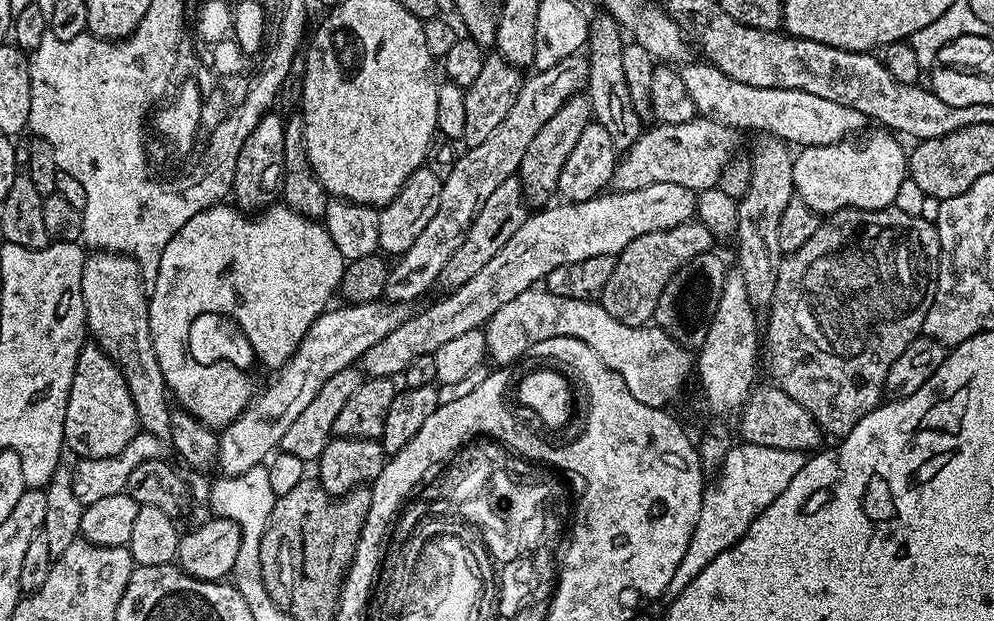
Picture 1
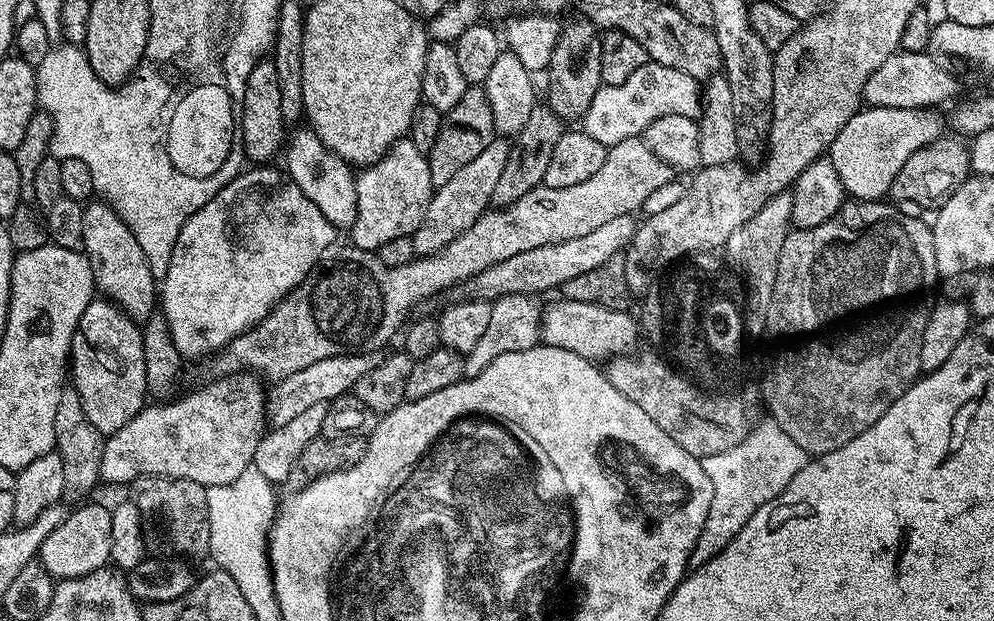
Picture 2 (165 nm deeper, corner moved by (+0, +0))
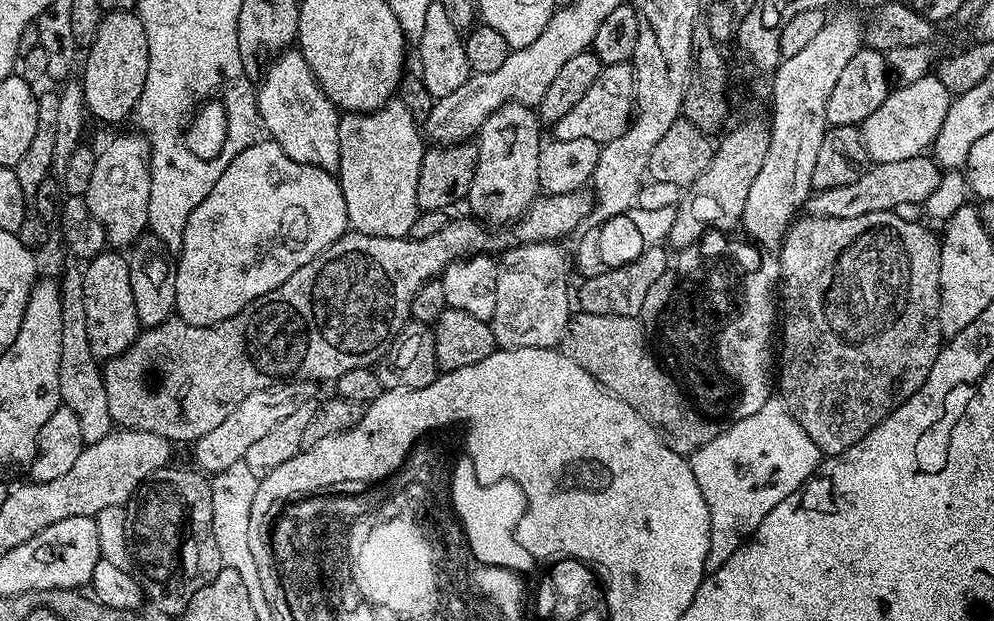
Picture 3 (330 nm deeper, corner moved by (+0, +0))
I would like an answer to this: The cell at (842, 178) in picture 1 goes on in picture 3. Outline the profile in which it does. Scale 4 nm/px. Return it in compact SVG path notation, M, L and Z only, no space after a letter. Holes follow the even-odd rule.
M934 74L896 87L889 91L886 102L882 102L882 106L878 106L878 110L874 110L874 114L865 119L860 128L869 161L878 164L902 162L906 158L925 153L933 145L954 99L952 93L946 90L946 86L942 86L942 82Z

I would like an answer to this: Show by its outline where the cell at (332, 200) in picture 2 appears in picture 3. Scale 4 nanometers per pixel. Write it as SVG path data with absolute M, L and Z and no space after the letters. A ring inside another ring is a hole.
M281 51L273 60L276 61L265 70L264 77L261 78L260 84L258 80L258 87L254 92L254 105L256 104L254 108L259 113L263 131L271 139L275 140L278 146L282 146L282 150L294 162L309 164L326 172L335 173L340 166L340 159L338 158L338 125L340 125L341 113L336 105L326 98L326 94L320 88L320 83L314 78L310 66L304 61L299 51Z

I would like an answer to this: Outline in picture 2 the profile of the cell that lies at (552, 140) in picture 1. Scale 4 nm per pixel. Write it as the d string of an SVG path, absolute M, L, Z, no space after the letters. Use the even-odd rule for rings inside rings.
M576 18L573 24L565 23L560 29L560 37L554 46L554 54L550 54L550 62L546 69L546 77L548 76L546 104L559 120L579 121L586 114L586 110L590 110L590 102L594 102L594 94L598 94L602 86L601 35L601 29L591 20L583 18Z

